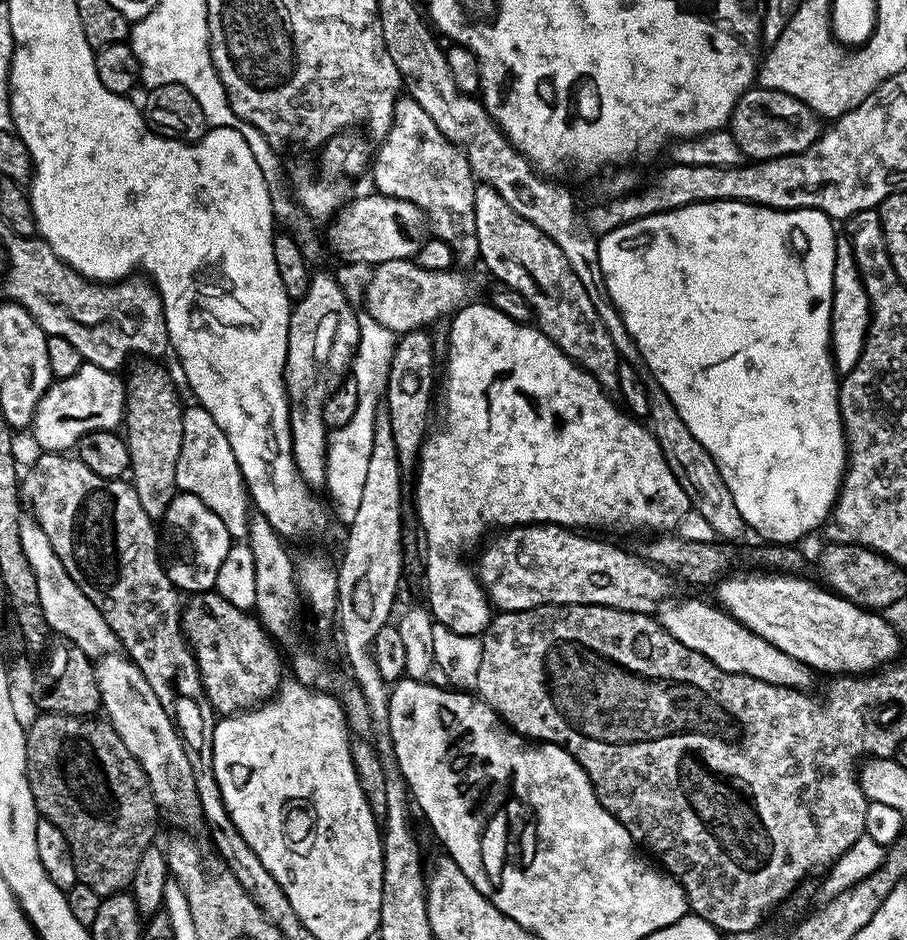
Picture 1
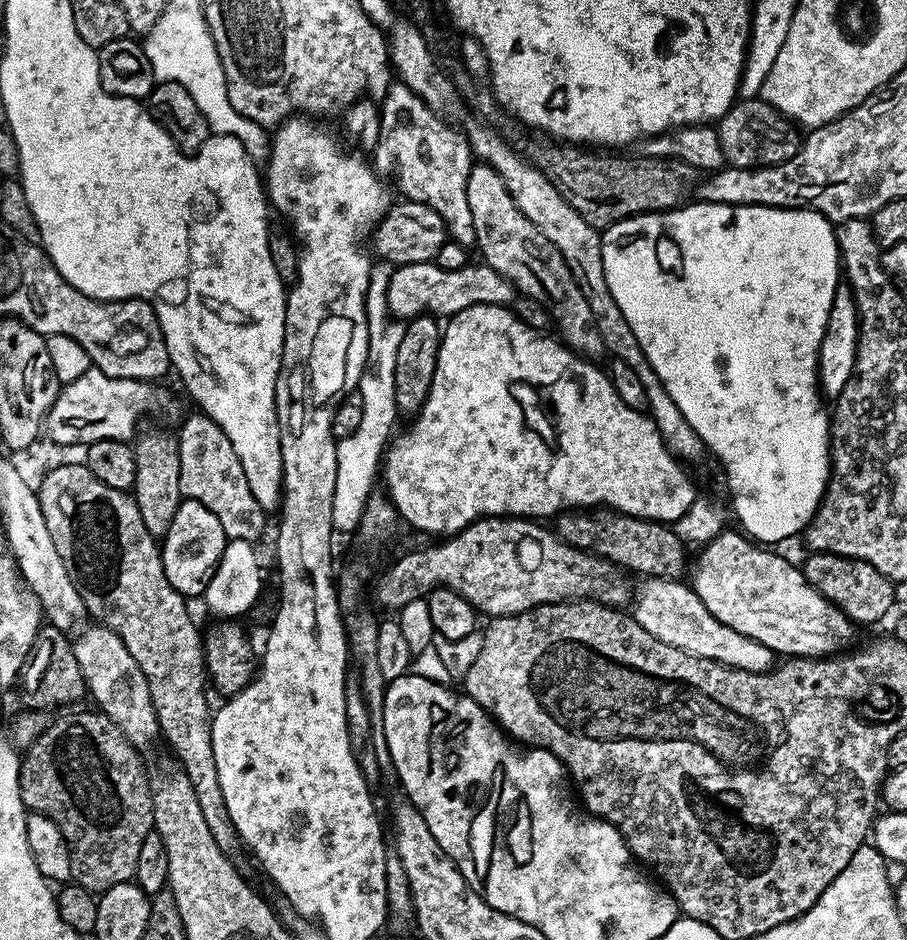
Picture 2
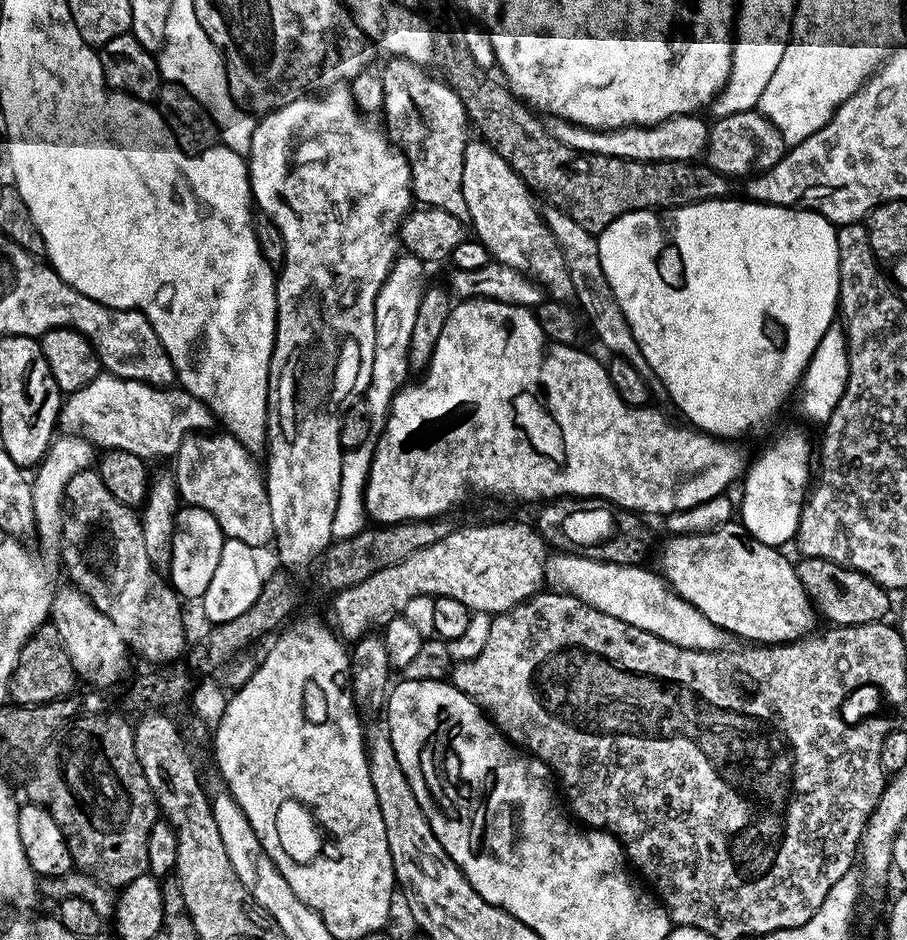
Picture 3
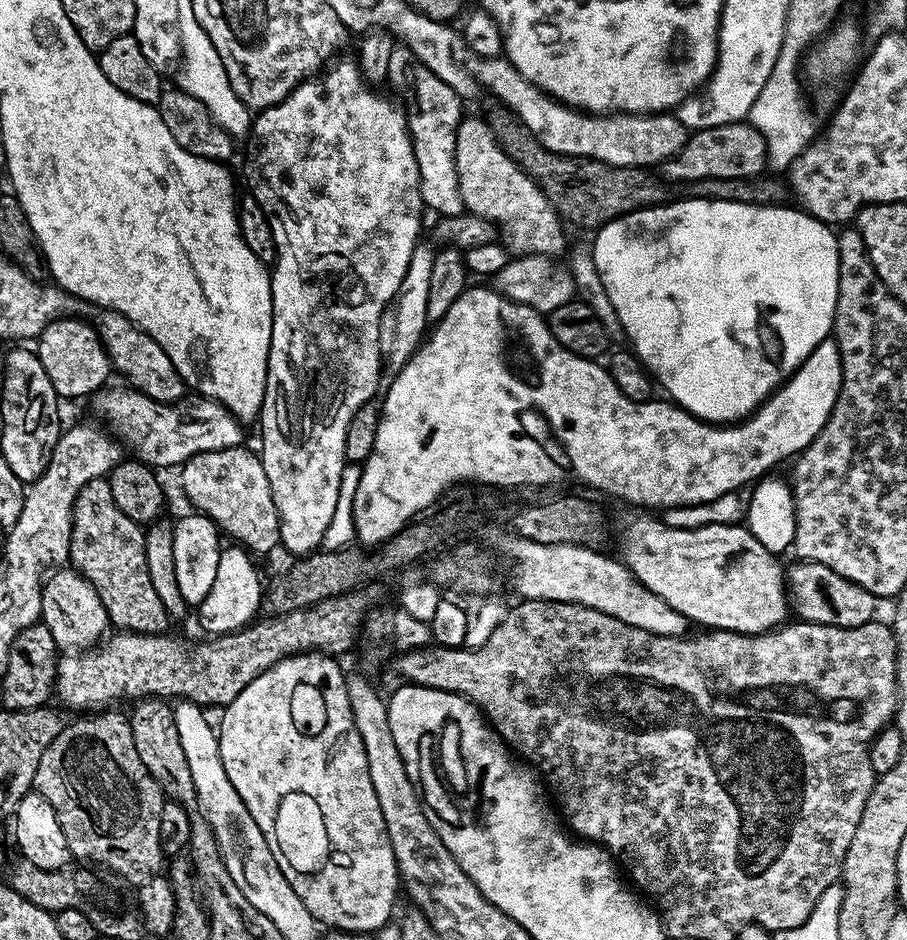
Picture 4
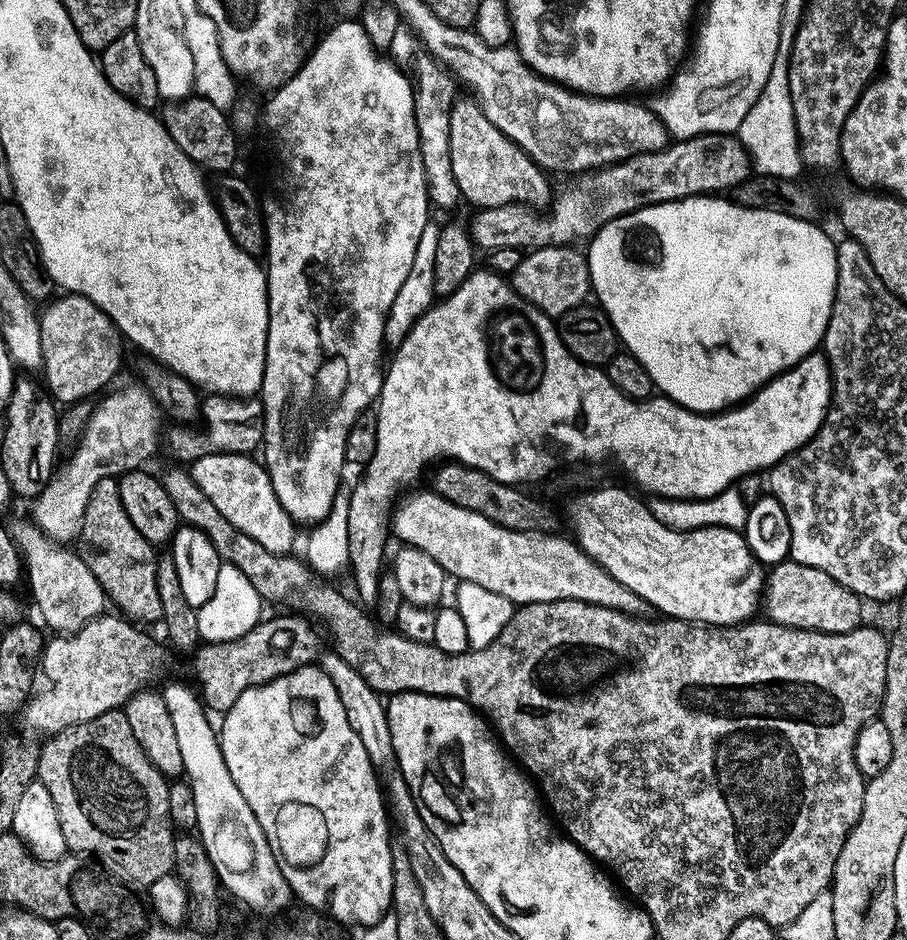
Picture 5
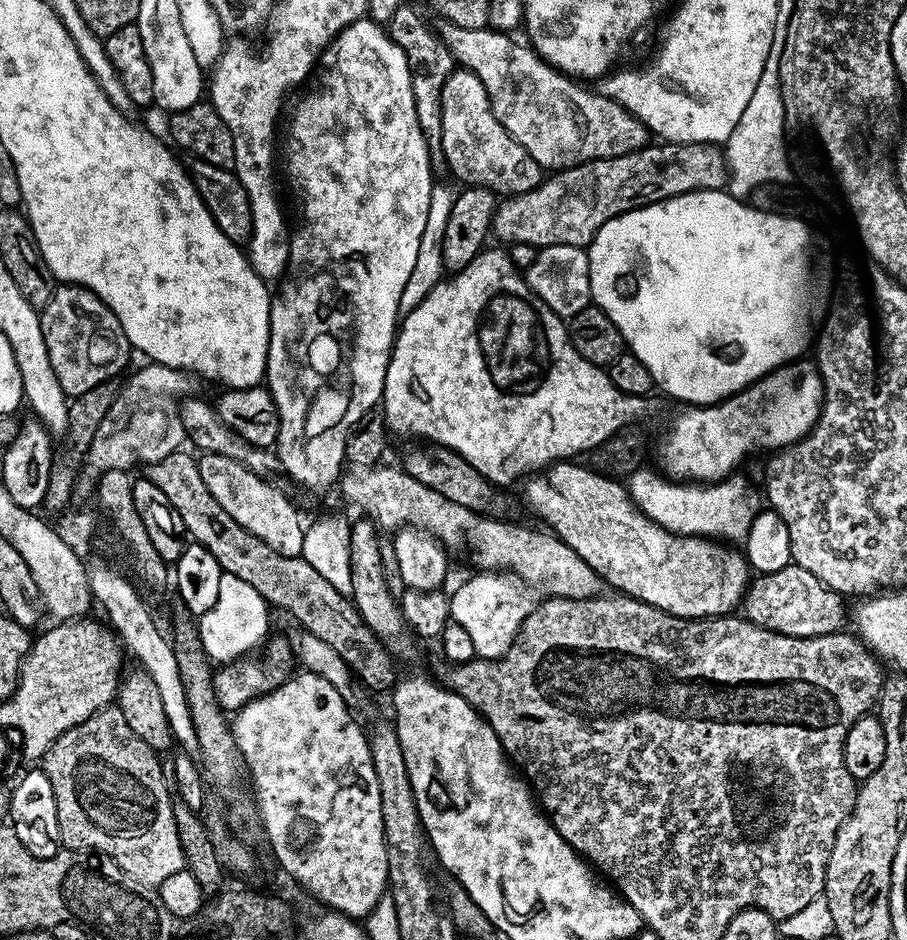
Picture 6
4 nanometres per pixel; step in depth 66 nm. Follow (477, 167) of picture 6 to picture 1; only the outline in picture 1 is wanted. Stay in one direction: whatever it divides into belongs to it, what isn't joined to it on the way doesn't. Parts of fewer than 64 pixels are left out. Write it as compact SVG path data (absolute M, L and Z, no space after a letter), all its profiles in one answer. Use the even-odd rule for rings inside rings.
M477 183L476 193L474 194L474 226L478 226L478 250L480 251L480 260L482 264L485 264L485 266L500 279L499 283L503 285L503 287L512 288L518 294L522 294L522 298L526 298L526 302L532 308L535 327L539 328L542 334L546 334L546 338L550 338L550 342L554 342L554 346L558 346L558 350L562 350L562 354L569 356L578 367L585 368L604 389L615 389L616 383L618 382L618 366L622 362L620 351L616 349L614 342L610 342L610 334L606 334L606 326L602 322L602 318L598 318L598 310L594 310L594 305L590 302L590 297L586 294L585 287L582 286L582 282L578 280L577 274L574 274L574 270L571 269L570 262L563 256L562 250L558 248L550 237L537 228L537 226L526 221L521 215L516 214L514 210L502 200L501 194L496 193L488 184Z

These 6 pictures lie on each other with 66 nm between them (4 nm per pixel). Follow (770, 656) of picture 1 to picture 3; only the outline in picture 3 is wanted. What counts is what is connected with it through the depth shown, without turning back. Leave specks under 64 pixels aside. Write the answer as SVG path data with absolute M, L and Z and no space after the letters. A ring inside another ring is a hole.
M553 555L546 565L546 580L553 589L576 596L582 602L602 610L602 614L610 614L610 618L638 626L638 630L646 630L674 646L719 652L729 643L729 633L714 626L714 622L710 622L710 618L702 614L702 610L686 602L668 587L663 575L655 571L647 572L647 567L639 564L607 564L584 555L562 555L564 556Z

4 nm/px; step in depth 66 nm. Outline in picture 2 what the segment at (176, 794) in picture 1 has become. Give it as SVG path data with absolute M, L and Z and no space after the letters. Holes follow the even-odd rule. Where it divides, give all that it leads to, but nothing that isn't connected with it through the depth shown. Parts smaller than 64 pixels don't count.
M103 626L92 627L96 628L86 629L80 637L71 641L87 695L96 699L95 707L116 723L118 730L122 730L122 734L136 749L145 750L162 736L146 674L142 674L138 662L130 658L130 650L126 650L118 634Z

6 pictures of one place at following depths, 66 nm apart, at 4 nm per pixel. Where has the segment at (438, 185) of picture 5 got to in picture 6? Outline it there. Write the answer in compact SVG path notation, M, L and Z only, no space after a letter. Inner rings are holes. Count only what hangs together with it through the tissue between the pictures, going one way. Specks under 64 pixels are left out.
M401 2L386 25L386 31L391 36L402 54L406 54L406 62L412 75L414 90L414 110L418 110L418 126L422 126L422 134L428 139L429 152L440 152L442 142L442 86L446 78L454 71L454 61L450 50L443 40L424 21L424 16L412 4Z

